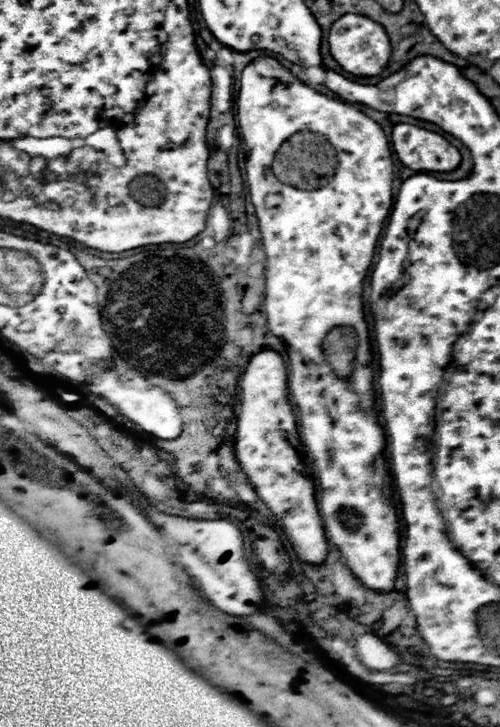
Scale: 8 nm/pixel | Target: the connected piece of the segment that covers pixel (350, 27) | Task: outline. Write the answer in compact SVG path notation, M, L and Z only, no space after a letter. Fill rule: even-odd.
M343 14L329 32L329 48L333 58L341 64L343 70L349 74L365 74L365 76L375 76L379 74L389 56L391 56L391 44L385 28L377 24L375 20L363 16L363 14Z

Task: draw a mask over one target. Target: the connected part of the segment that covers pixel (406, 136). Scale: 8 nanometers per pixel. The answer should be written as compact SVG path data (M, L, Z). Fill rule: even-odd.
M413 124L393 128L393 148L399 160L415 172L453 172L461 164L459 150L441 134Z

